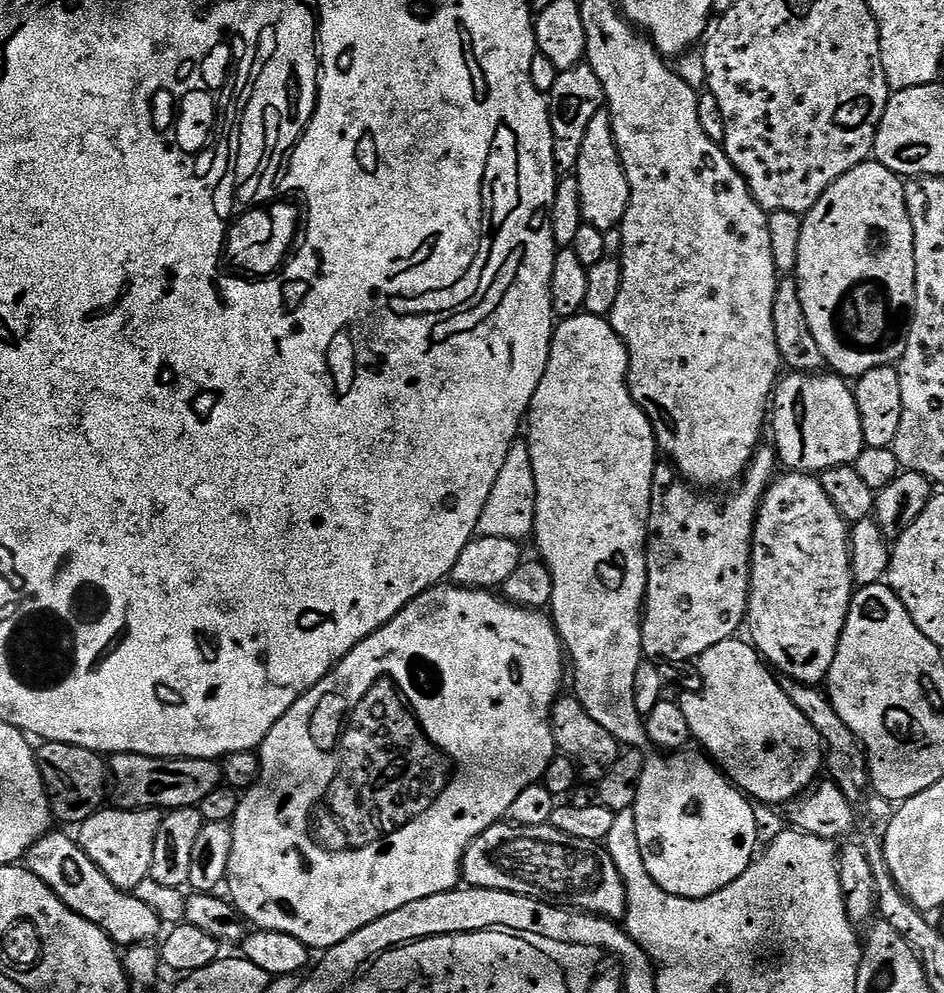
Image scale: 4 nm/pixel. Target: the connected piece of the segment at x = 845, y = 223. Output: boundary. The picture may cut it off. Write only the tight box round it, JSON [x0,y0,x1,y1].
[794,158,916,378]

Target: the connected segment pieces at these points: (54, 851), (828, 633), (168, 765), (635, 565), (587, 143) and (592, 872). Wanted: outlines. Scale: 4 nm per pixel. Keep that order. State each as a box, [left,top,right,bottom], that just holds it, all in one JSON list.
[[26,830,162,946],[746,470,853,685],[110,752,222,812],[526,314,658,750],[574,110,630,232],[462,822,626,921]]

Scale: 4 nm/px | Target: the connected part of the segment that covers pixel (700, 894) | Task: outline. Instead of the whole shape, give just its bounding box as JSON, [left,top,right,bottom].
[631,754,760,898]

